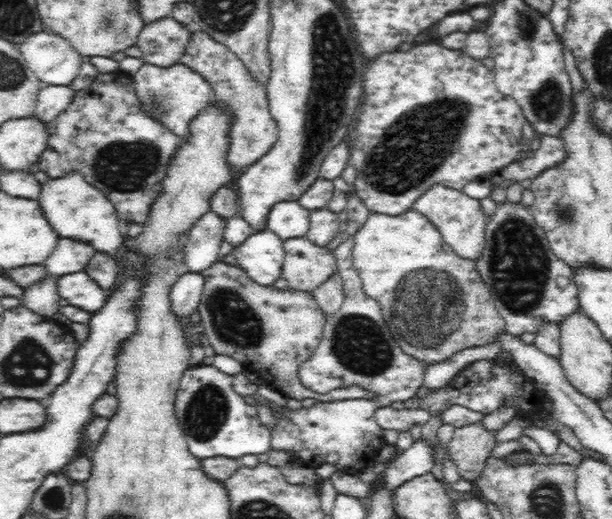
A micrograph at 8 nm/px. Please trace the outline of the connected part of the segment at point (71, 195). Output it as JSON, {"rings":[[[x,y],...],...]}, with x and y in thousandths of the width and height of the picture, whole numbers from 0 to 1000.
{"rings":[[[118,331],[105,343],[82,343],[67,355],[67,372],[60,385],[95,459],[137,464],[150,472],[157,486],[178,491],[190,487],[204,464],[204,455],[193,441],[194,414],[190,412],[186,395],[160,362],[137,351],[127,331]]]}

